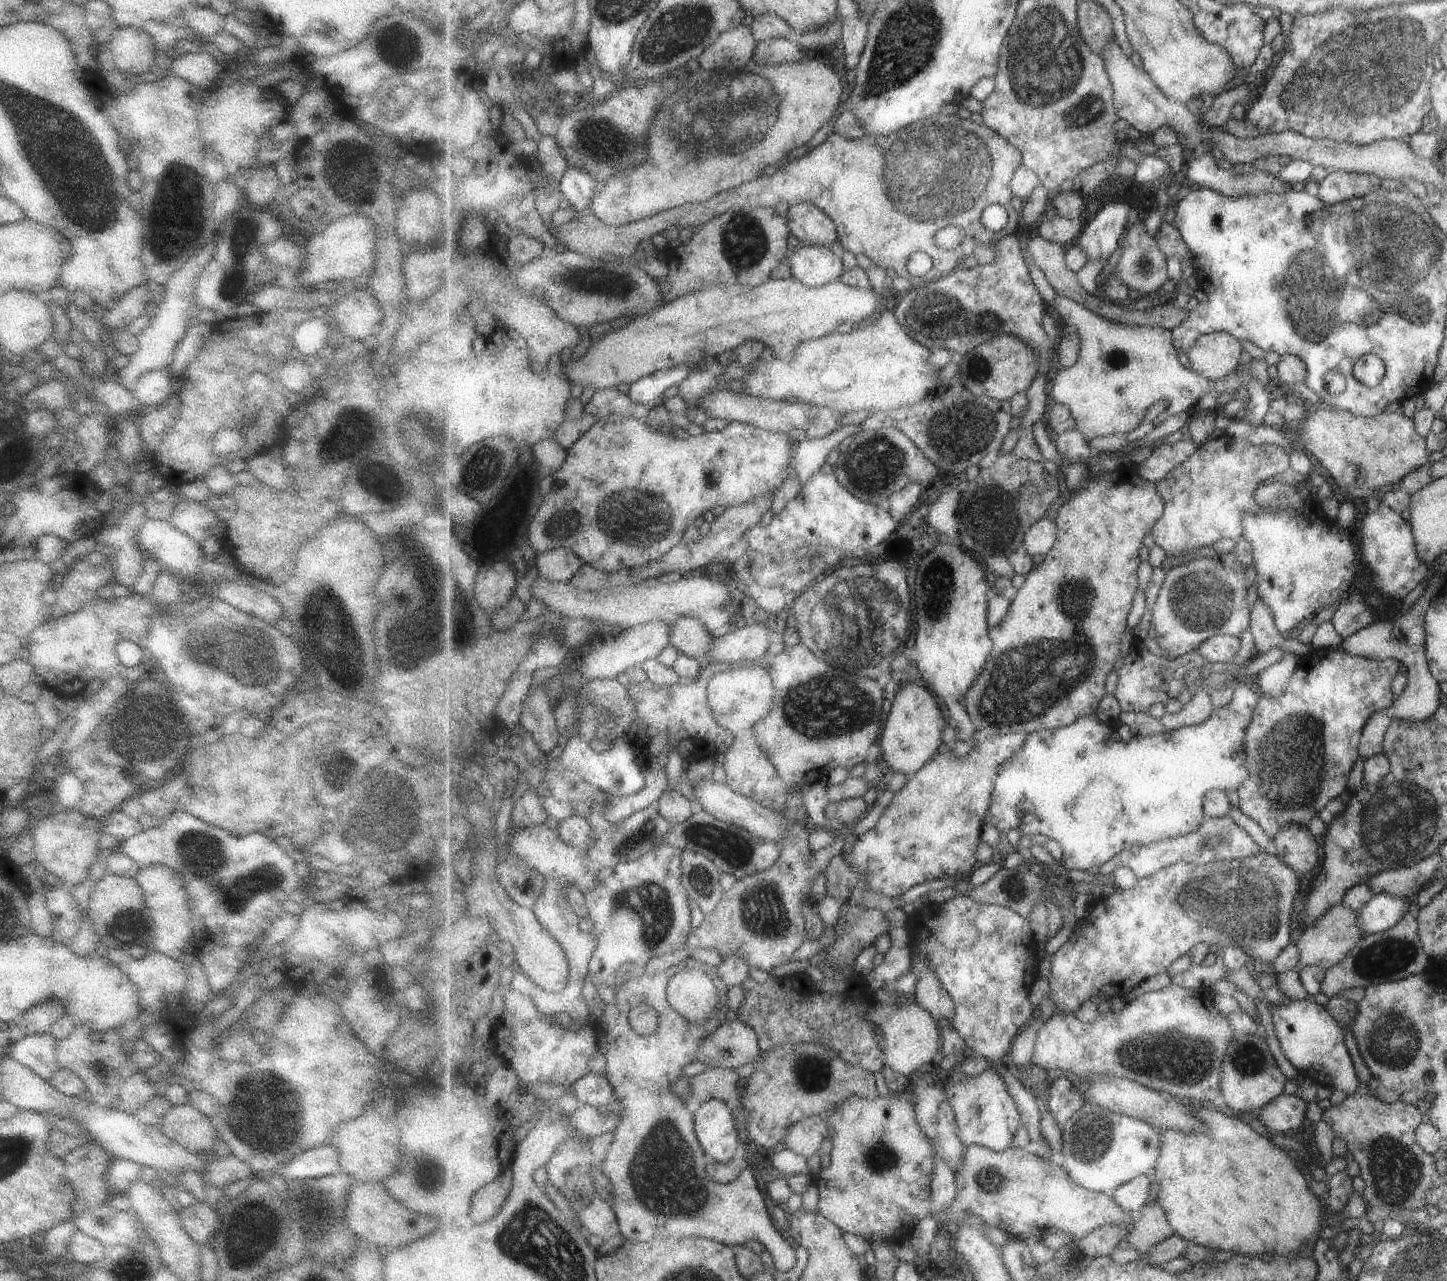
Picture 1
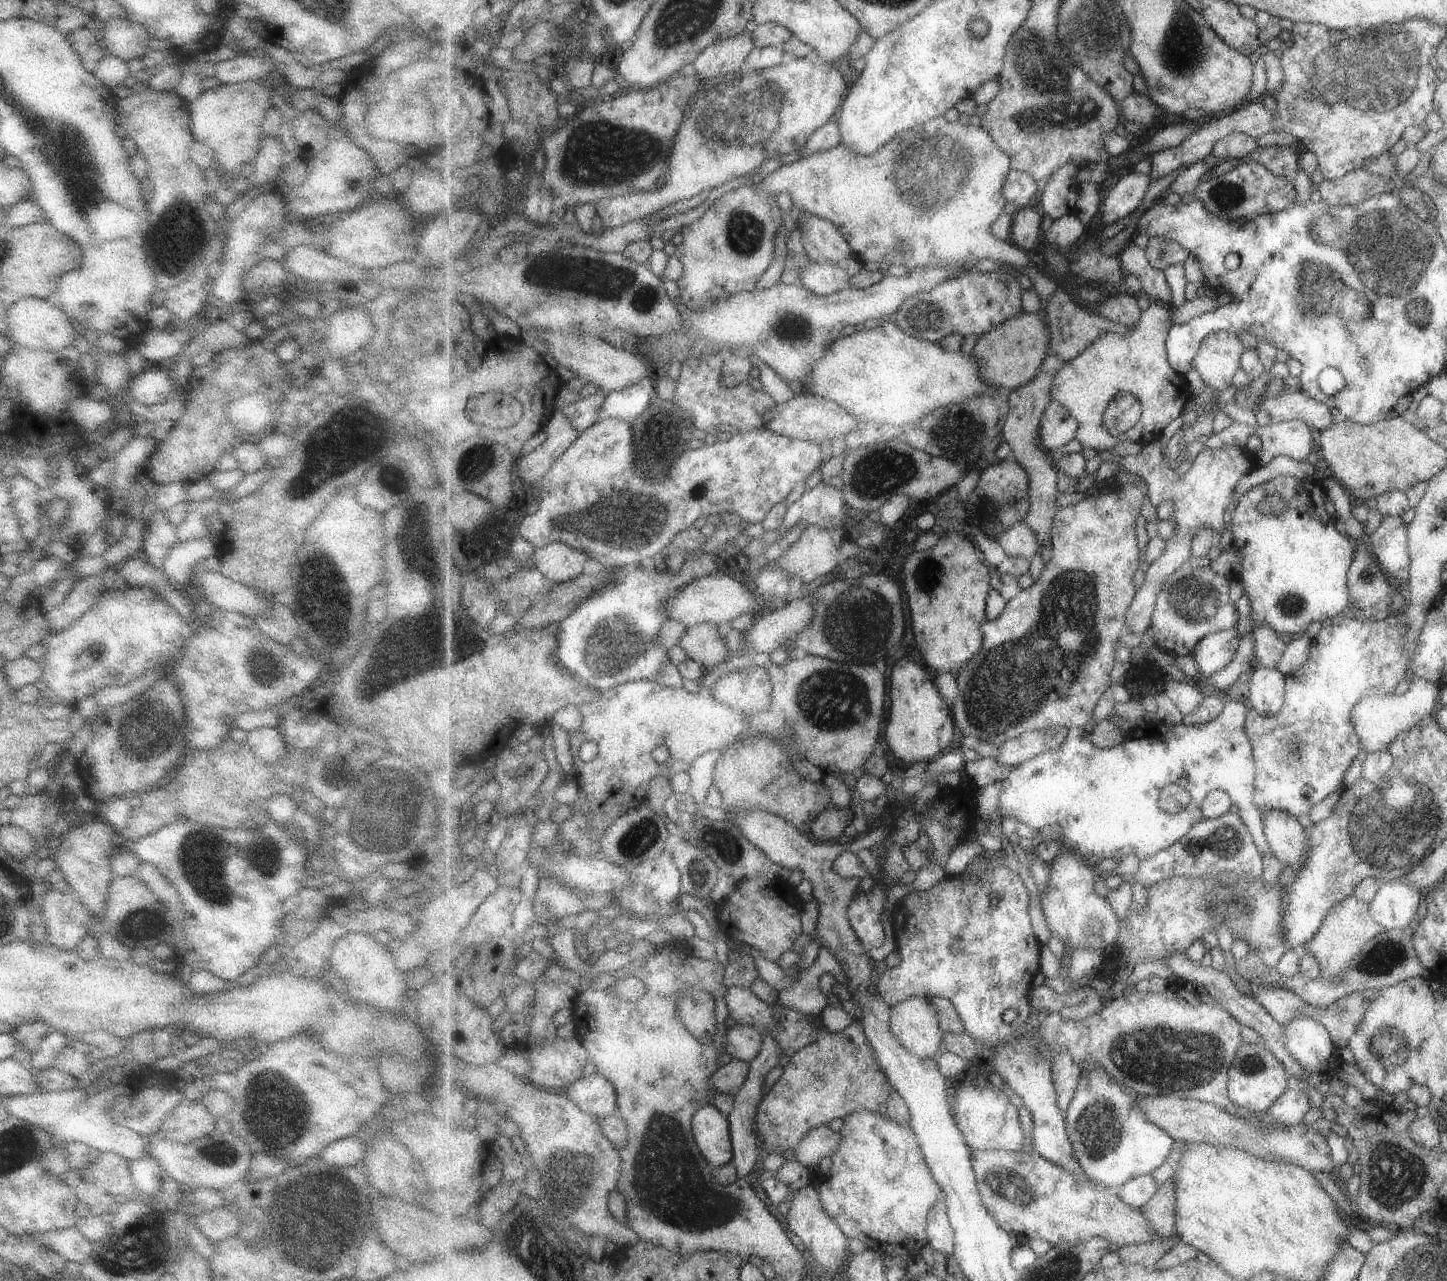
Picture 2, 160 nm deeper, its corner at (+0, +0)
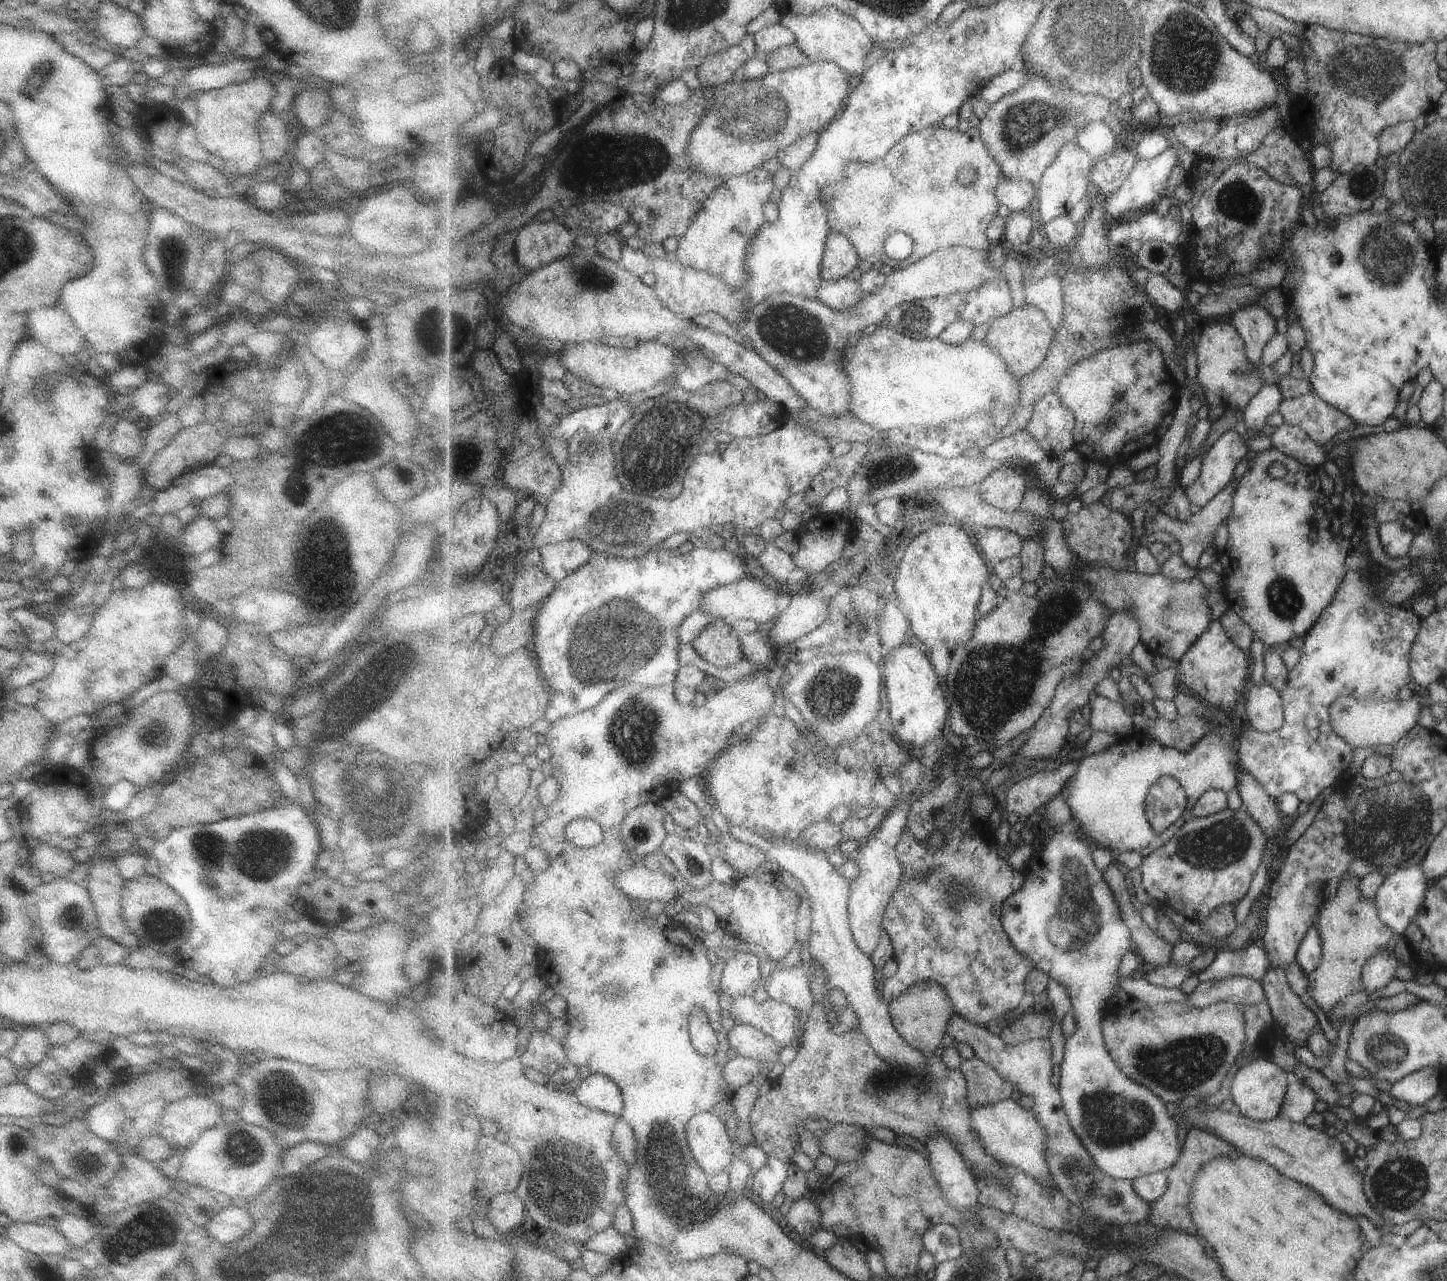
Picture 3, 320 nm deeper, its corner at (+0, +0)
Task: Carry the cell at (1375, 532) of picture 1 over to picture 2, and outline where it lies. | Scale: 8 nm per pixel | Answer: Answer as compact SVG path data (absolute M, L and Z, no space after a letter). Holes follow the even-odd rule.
M1399 516L1381 517L1379 526L1373 534L1369 535L1365 543L1370 554L1375 556L1376 563L1382 568L1388 583L1395 591L1404 592L1408 582L1408 562L1407 551L1407 525L1403 523Z

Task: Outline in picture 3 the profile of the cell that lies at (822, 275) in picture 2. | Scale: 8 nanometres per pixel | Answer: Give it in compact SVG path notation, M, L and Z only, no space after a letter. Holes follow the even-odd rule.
M845 277L838 281L825 280L818 292L818 299L833 310L846 311L854 309L864 298L860 282Z

